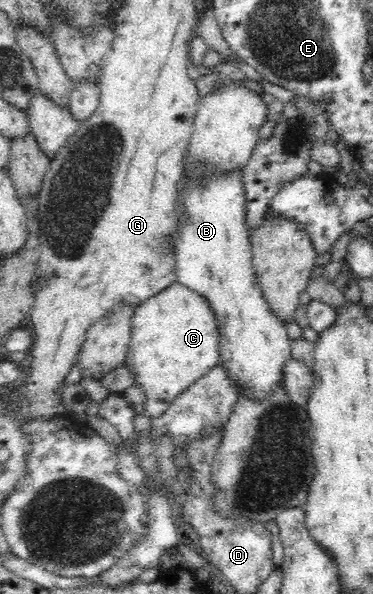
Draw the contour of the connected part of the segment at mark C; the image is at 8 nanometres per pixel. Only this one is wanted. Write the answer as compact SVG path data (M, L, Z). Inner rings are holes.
M175 281L134 310L131 326L125 361L135 374L133 382L145 389L144 415L157 418L176 396L219 363L219 325L205 297Z

